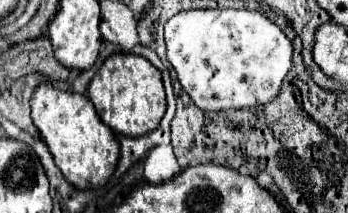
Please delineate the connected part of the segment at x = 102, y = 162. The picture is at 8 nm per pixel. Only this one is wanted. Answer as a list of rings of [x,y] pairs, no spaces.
[[[40,84],[30,100],[32,120],[46,142],[56,166],[76,188],[98,188],[108,182],[118,162],[116,134],[98,118],[90,98],[78,92],[58,90],[52,84]]]

